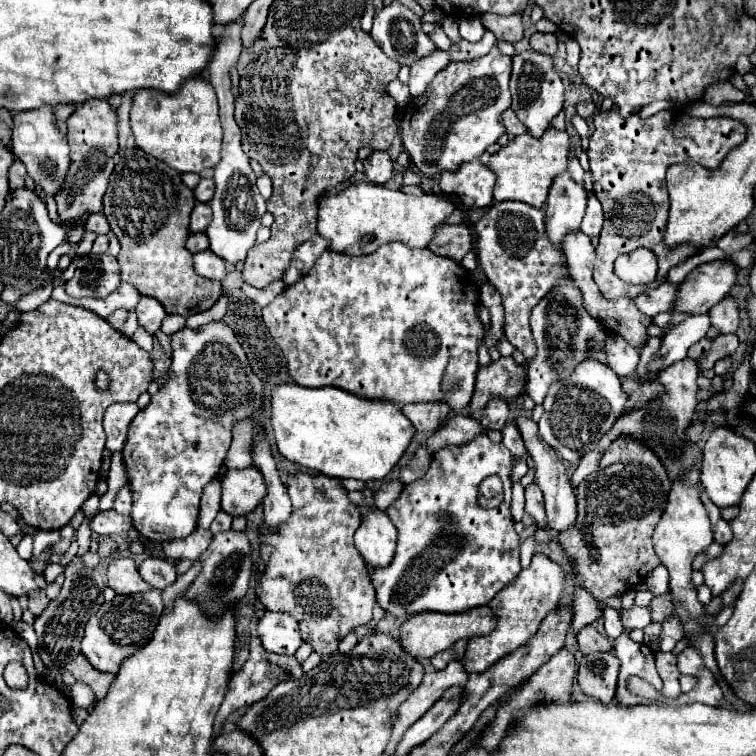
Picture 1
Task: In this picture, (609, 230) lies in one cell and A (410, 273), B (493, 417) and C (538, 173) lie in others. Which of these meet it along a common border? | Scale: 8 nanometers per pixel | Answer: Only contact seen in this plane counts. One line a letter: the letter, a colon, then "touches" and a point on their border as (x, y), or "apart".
A: apart
B: apart
C: apart

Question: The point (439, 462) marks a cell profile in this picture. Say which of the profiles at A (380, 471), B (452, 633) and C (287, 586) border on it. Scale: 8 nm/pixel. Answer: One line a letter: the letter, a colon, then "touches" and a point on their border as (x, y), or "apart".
A: apart
B: touches (446, 612)
C: touches (373, 586)

